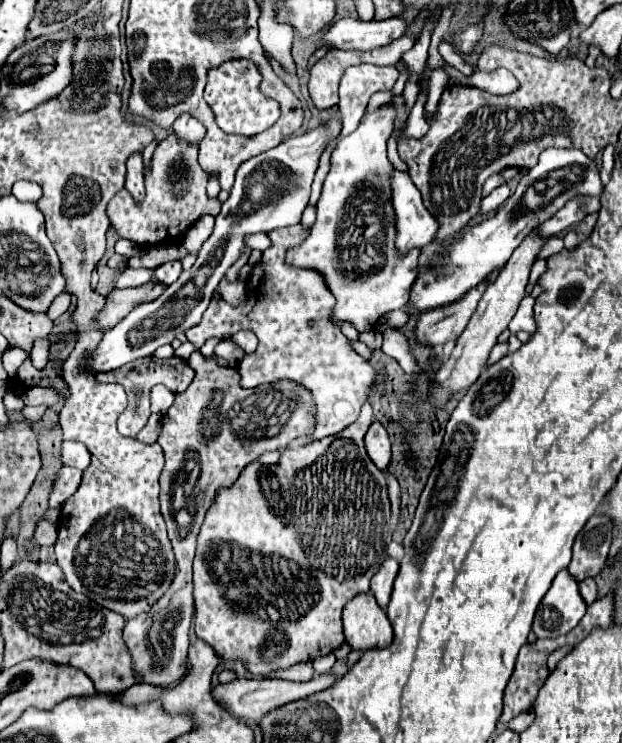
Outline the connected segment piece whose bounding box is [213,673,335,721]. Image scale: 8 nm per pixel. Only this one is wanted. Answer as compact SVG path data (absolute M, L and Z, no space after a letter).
M331 673L317 675L309 683L293 683L293 681L283 681L283 679L271 679L271 681L267 681L267 679L237 679L237 681L231 681L225 685L217 685L213 689L213 697L221 705L225 705L225 709L229 709L233 715L237 715L239 719L259 721L269 711L275 711L275 709L279 709L291 701L305 699L309 695L315 695L315 693L327 689L333 681L335 681L335 675L331 675Z

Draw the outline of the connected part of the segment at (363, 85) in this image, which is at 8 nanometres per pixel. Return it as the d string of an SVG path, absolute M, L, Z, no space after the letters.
M361 63L345 71L339 87L339 111L343 119L343 131L339 137L357 129L371 95L393 89L397 77L399 71L395 67L377 67L369 63Z

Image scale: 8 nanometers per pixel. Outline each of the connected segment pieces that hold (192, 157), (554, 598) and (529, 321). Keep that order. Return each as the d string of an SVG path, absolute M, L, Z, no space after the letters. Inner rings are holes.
M175 133L165 137L153 157L149 167L145 167L145 199L135 203L127 189L121 189L107 205L107 217L115 227L117 235L137 243L139 247L155 247L161 243L177 245L183 241L185 231L195 225L203 215L213 215L221 211L219 199L207 197L209 173L197 161L199 145L179 139Z
M563 569L553 579L551 589L543 597L535 613L533 633L539 639L553 639L565 635L581 621L585 609L587 605L579 595L577 581Z
M523 297L523 301L519 303L519 309L509 325L511 333L517 331L535 331L535 319L533 319L533 305L535 305L535 297Z

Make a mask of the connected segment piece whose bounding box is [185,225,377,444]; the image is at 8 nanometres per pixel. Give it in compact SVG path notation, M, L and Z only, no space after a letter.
M301 225L269 232L268 237L271 239L272 245L267 251L263 251L261 263L253 269L251 278L247 280L247 301L239 303L239 305L229 305L223 299L219 299L219 295L215 293L201 323L197 327L191 327L189 331L185 331L187 341L191 341L197 351L211 337L229 339L237 331L247 331L247 329L257 335L257 339L259 339L257 353L245 355L241 359L241 363L237 365L237 371L241 375L239 383L245 389L253 389L263 383L269 385L269 383L277 383L281 379L289 379L289 381L305 387L311 393L311 399L315 405L315 429L311 435L301 439L300 442L294 442L296 444L306 444L313 439L337 435L339 431L343 431L345 427L355 423L355 419L359 417L361 405L375 391L375 377L377 377L375 369L361 355L357 355L353 351L351 343L341 333L341 329L329 323L329 311L333 309L333 295L329 295L329 291L325 289L325 281L309 269L295 269L295 267L285 265L285 251L299 245L301 239L305 239L305 235L309 235L309 229L303 229Z

